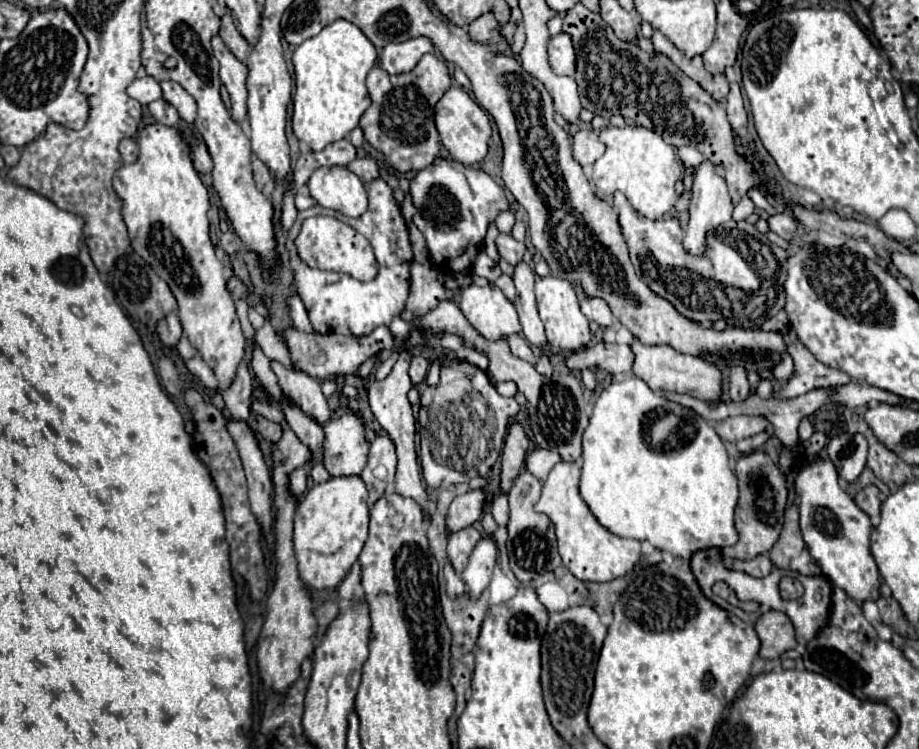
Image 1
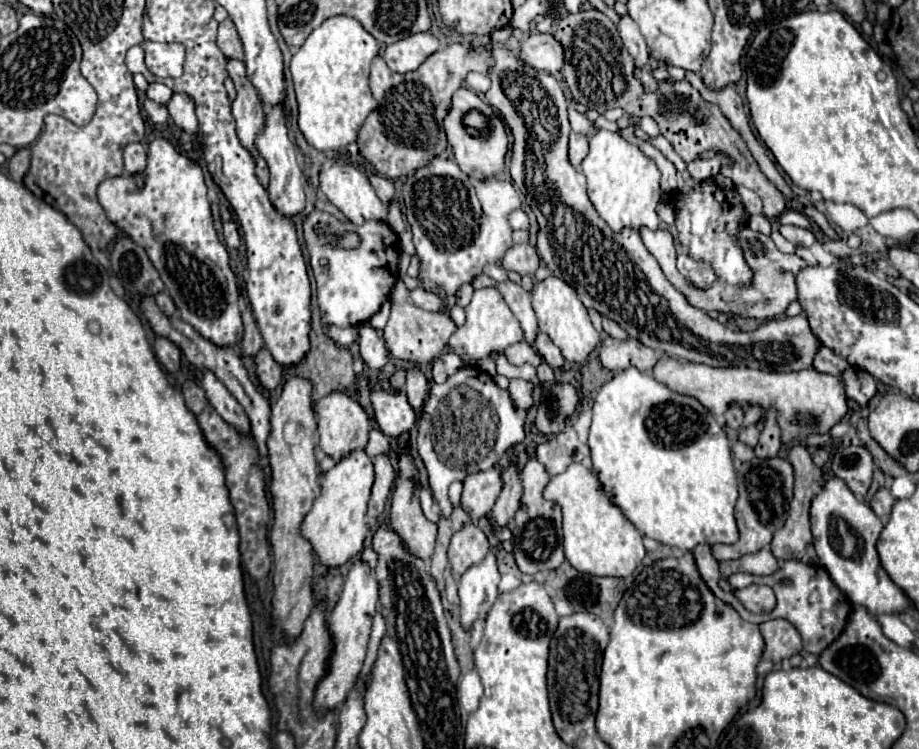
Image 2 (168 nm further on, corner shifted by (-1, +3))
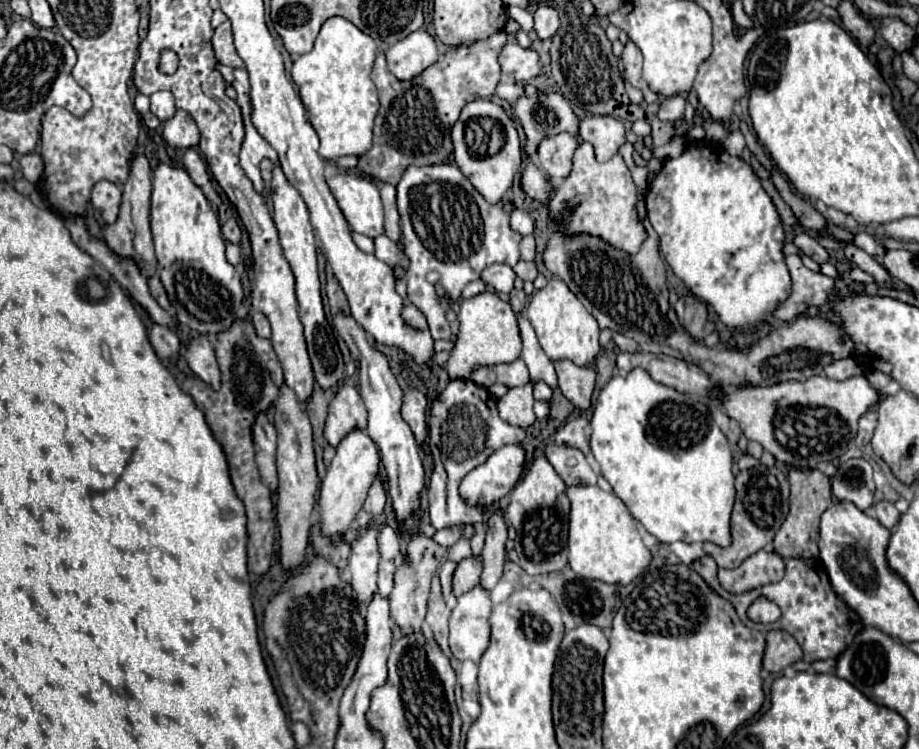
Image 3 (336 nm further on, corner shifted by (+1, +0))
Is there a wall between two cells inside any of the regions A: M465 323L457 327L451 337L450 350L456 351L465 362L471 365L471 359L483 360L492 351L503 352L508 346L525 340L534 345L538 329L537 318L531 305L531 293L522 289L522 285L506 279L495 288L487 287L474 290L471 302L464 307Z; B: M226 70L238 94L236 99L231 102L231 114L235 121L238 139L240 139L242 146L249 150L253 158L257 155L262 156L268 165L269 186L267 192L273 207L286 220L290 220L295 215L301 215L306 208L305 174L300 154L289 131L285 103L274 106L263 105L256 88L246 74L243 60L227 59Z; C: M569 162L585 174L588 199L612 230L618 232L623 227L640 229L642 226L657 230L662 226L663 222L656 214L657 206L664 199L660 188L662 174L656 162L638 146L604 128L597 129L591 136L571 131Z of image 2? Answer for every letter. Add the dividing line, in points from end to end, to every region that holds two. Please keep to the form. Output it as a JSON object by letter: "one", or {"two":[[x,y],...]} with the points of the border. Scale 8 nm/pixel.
{"A":{"two":[[495,287],[519,322],[525,339]]},"B":{"two":[[265,105],[263,108],[263,123],[254,139],[254,147],[258,154]]},"C":{"two":[[590,136],[588,152],[580,163],[581,168]]}}

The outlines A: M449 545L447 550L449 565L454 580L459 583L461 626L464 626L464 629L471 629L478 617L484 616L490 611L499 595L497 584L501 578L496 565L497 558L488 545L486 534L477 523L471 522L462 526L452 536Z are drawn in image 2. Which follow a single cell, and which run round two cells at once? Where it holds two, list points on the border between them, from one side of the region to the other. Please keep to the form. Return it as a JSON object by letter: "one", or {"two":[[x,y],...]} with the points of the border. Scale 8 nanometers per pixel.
{"A":{"two":[[490,551],[477,563],[473,564],[460,577],[458,582]]}}

